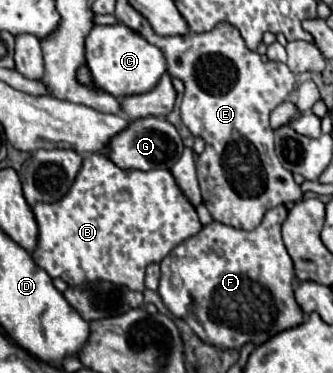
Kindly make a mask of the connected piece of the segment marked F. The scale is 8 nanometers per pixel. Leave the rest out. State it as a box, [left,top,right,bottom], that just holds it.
[157,206,303,350]

